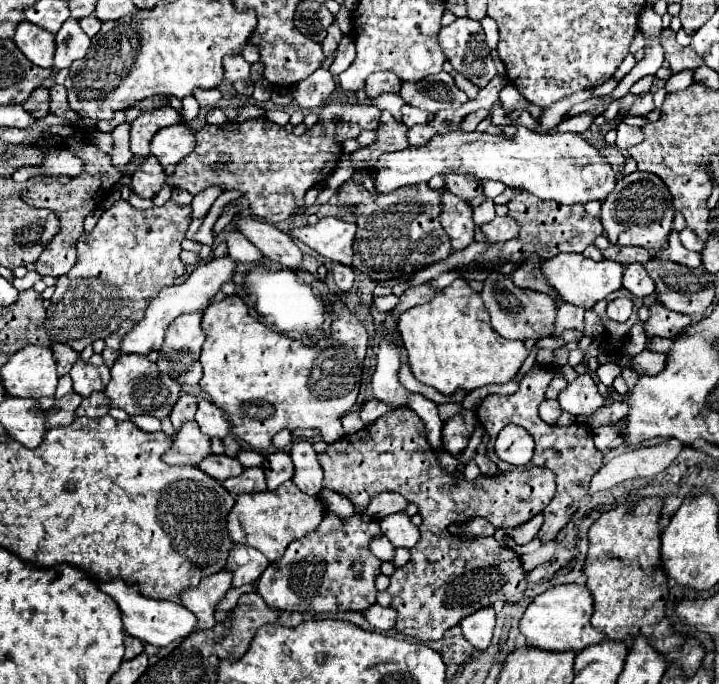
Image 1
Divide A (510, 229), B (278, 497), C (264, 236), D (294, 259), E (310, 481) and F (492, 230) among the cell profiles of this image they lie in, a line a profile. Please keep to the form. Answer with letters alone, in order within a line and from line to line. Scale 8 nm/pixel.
A F
B
C D
E

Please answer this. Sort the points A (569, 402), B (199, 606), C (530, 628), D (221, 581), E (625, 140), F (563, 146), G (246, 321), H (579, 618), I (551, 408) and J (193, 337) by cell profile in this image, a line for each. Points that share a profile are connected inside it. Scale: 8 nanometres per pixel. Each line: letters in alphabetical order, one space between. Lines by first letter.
A
B D
C H
E
F
G
I
J

